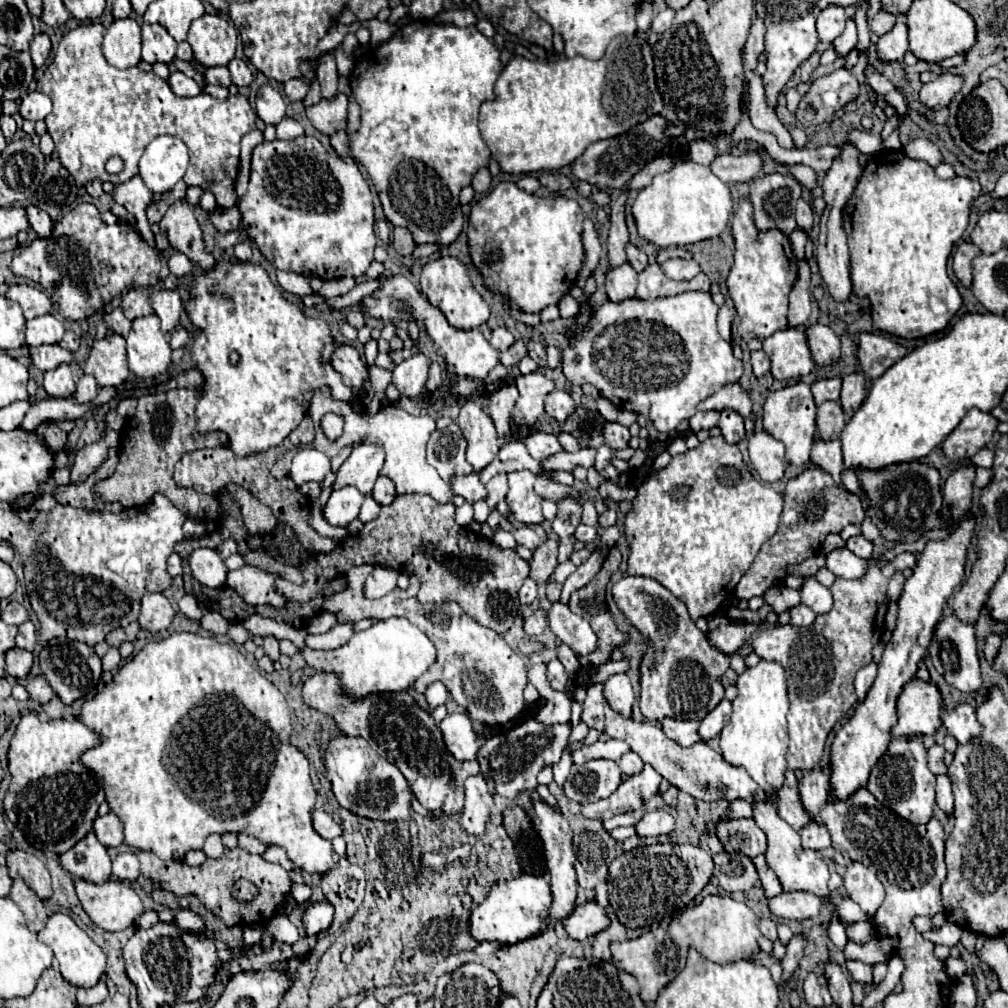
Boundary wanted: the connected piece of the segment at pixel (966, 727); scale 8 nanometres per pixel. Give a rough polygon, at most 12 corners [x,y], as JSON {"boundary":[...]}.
{"boundary":[[970,704],[944,712],[942,722],[960,744],[982,726]]}

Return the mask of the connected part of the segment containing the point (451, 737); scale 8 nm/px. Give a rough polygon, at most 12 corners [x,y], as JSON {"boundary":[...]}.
{"boundary":[[468,714],[440,722],[456,760],[476,760],[480,744]]}

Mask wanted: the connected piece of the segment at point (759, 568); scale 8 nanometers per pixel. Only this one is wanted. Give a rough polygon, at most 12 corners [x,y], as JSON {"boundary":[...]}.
{"boundary":[[822,468],[788,480],[774,538],[734,594],[764,596],[828,534],[860,524],[858,496]]}

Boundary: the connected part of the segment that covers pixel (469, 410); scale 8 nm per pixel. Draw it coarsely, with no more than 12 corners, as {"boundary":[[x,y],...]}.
{"boundary":[[466,400],[456,422],[466,460],[480,472],[502,444],[492,418]]}

